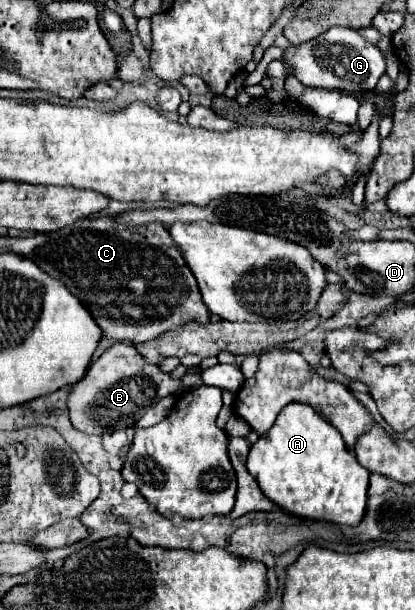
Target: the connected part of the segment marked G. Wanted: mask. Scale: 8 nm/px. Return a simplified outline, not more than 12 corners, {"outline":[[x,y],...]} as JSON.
{"outline":[[332,27],[286,49],[306,87],[372,91],[382,51]]}

